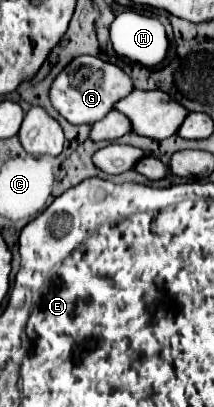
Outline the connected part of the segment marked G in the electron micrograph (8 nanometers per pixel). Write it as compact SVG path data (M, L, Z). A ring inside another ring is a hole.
M83 55L73 59L55 79L51 87L51 103L53 107L73 125L101 121L115 105L115 101L127 97L133 91L133 79L115 63L103 61L99 57Z

